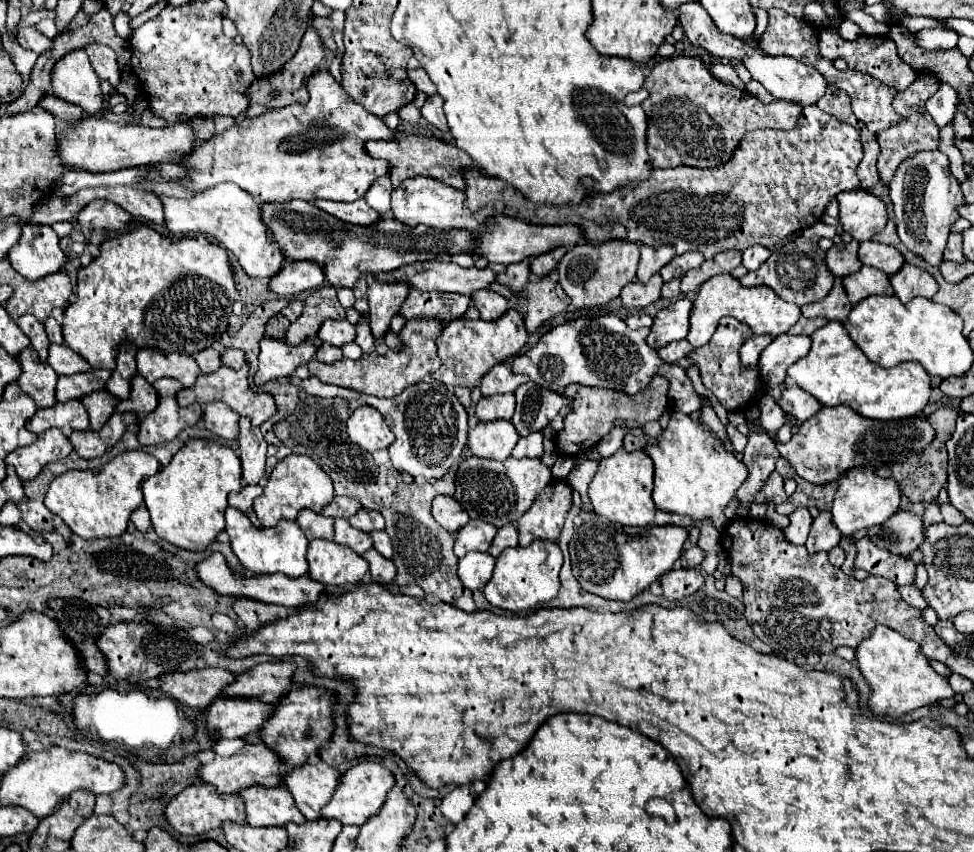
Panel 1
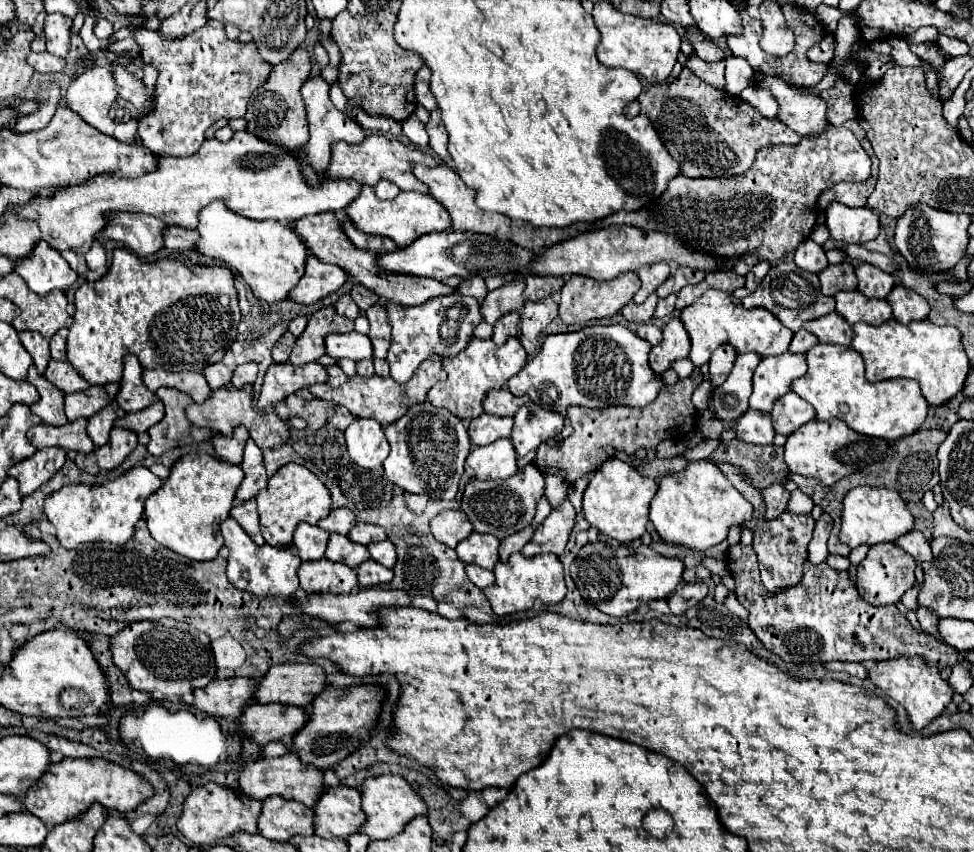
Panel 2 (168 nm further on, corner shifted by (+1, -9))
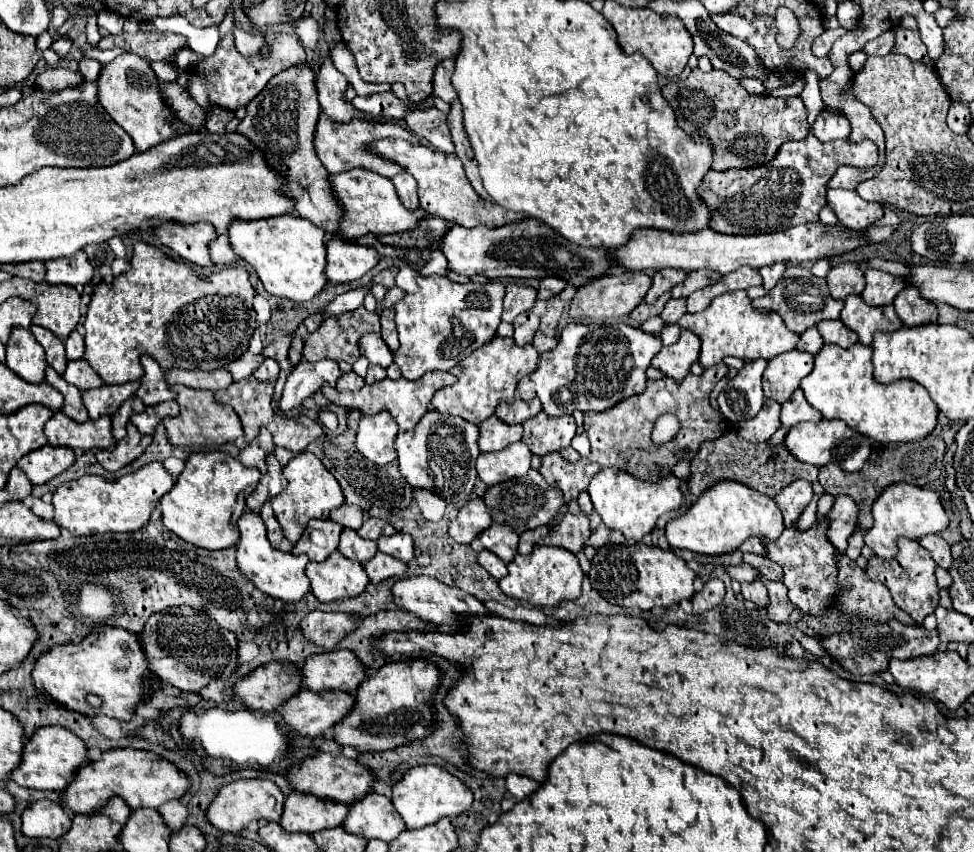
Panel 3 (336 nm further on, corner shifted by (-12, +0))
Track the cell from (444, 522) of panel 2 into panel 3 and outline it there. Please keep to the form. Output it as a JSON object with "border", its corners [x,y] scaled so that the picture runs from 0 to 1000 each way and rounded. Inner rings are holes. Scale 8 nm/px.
{"border":[[[495,586],[480,588],[464,609],[462,614],[462,630],[470,637],[483,637],[493,628],[493,623],[501,621],[505,616],[503,602],[499,600],[499,593]]]}

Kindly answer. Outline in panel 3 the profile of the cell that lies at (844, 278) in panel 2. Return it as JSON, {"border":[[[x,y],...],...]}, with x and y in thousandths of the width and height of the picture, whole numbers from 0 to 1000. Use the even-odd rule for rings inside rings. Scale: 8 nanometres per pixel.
{"border":[[[877,306],[854,313],[848,330],[856,351],[869,351],[871,346],[883,346],[887,342],[887,320]]]}

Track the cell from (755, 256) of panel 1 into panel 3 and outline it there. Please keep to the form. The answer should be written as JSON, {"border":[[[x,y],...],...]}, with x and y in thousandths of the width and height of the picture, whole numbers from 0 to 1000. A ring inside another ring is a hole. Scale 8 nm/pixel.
{"border":[[[797,309],[797,311],[791,311],[791,313],[782,313],[782,316],[780,316],[780,323],[782,323],[782,327],[784,327],[782,337],[784,337],[786,342],[791,342],[791,339],[799,332],[799,327],[803,325],[805,316],[807,316],[807,309]]]}

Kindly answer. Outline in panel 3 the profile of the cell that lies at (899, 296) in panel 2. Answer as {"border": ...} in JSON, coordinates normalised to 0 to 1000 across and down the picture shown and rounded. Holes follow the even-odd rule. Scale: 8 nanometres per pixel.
{"border":[[[928,337],[918,351],[918,360],[930,384],[959,379],[963,372],[961,358],[951,356],[951,351],[947,351],[947,346],[943,346],[943,342],[938,342],[938,337]]]}

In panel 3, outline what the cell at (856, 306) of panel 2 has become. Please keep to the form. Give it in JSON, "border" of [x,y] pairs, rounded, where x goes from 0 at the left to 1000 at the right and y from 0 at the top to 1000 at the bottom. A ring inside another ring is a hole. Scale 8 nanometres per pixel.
{"border":[[[873,346],[869,351],[869,358],[864,363],[864,379],[869,379],[871,386],[879,388],[883,396],[883,403],[893,405],[899,388],[922,388],[926,384],[926,377],[922,374],[918,358],[914,360],[893,360],[887,356],[885,346]]]}

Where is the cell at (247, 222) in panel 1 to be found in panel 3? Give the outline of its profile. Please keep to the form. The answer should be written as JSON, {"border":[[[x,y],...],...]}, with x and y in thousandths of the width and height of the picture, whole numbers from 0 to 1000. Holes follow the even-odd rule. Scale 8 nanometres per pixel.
{"border":[[[302,250],[261,259],[240,257],[234,266],[234,278],[236,290],[263,316],[271,339],[277,346],[310,356],[320,351],[335,335],[333,271]]]}

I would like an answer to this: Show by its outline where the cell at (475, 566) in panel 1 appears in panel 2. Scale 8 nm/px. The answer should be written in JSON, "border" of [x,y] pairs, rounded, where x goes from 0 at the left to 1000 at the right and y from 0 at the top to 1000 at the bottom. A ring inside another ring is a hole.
{"border":[[[479,662],[477,669],[479,669],[482,681],[484,681],[490,690],[500,690],[500,688],[504,688],[506,681],[508,681],[508,676],[506,676],[504,669],[498,669],[498,667],[490,664],[490,662]]]}

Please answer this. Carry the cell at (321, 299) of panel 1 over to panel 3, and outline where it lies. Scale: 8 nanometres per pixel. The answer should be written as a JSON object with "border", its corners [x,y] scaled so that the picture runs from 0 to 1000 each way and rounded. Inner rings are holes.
{"border":[[[368,360],[368,363],[361,365],[361,367],[351,367],[351,370],[347,370],[347,372],[335,372],[335,374],[331,377],[331,381],[329,381],[322,391],[318,391],[318,393],[314,396],[310,419],[312,419],[314,424],[320,424],[320,426],[322,426],[322,424],[329,424],[329,421],[363,426],[363,424],[370,419],[368,398],[370,398],[374,391],[388,391],[388,388],[390,388],[388,370],[376,365],[374,360]]]}

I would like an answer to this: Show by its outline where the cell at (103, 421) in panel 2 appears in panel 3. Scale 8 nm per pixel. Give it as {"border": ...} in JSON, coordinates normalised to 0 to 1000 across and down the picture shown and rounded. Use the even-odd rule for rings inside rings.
{"border":[[[131,468],[129,473],[125,473],[125,478],[115,487],[115,511],[119,518],[129,513],[129,496],[133,492],[133,487],[138,485],[136,480],[136,468]]]}

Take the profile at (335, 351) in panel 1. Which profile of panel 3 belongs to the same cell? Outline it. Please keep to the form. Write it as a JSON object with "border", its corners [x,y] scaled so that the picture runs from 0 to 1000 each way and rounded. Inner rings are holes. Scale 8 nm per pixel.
{"border":[[[357,435],[357,438],[351,438],[351,442],[347,445],[345,457],[349,457],[349,459],[353,459],[353,457],[370,457],[374,450],[376,450],[374,442],[366,440],[363,435]]]}

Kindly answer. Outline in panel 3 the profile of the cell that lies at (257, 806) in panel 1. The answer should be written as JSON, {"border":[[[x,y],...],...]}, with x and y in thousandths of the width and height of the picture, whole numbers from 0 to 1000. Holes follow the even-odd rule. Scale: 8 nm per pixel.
{"border":[[[300,928],[292,938],[287,968],[298,978],[324,978],[331,973],[347,971],[357,954],[357,945],[326,938],[316,931]]]}

